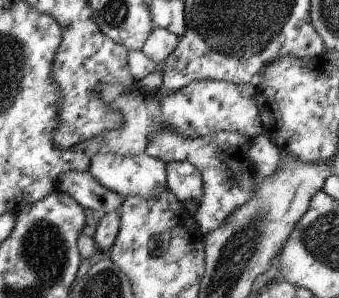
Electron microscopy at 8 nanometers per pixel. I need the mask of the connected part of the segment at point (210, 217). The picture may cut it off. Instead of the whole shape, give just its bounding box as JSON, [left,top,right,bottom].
[145,128,258,236]

